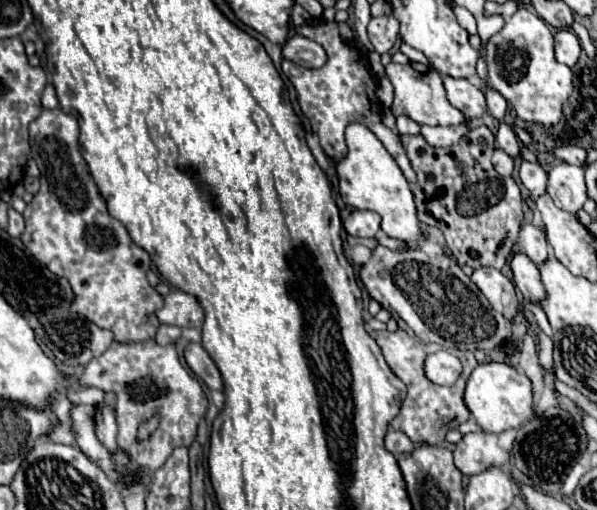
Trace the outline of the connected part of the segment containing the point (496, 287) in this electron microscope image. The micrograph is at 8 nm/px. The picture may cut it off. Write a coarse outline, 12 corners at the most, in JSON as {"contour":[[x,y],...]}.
{"contour":[[480,267],[472,281],[504,317],[518,313],[516,289],[502,271]]}

